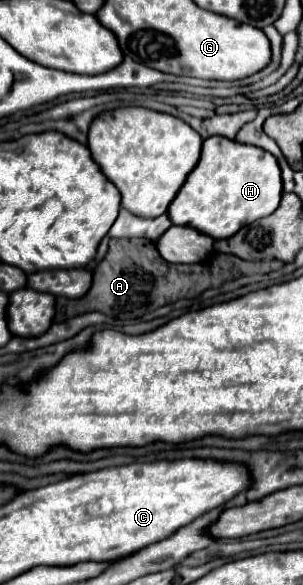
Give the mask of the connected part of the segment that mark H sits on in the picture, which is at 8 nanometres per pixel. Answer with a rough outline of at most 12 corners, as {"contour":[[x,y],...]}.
{"contour":[[224,136],[202,156],[168,216],[228,238],[270,216],[280,166]]}

